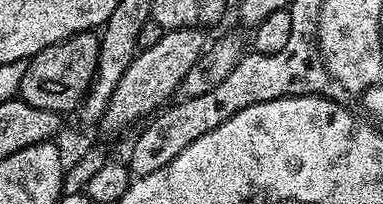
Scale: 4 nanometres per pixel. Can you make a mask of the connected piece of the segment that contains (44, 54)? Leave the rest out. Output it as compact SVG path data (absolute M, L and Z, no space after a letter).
M92 31L78 32L68 40L59 40L28 57L19 87L20 99L39 110L58 114L64 114L73 103L74 107L88 91L96 71L98 43L98 37Z

